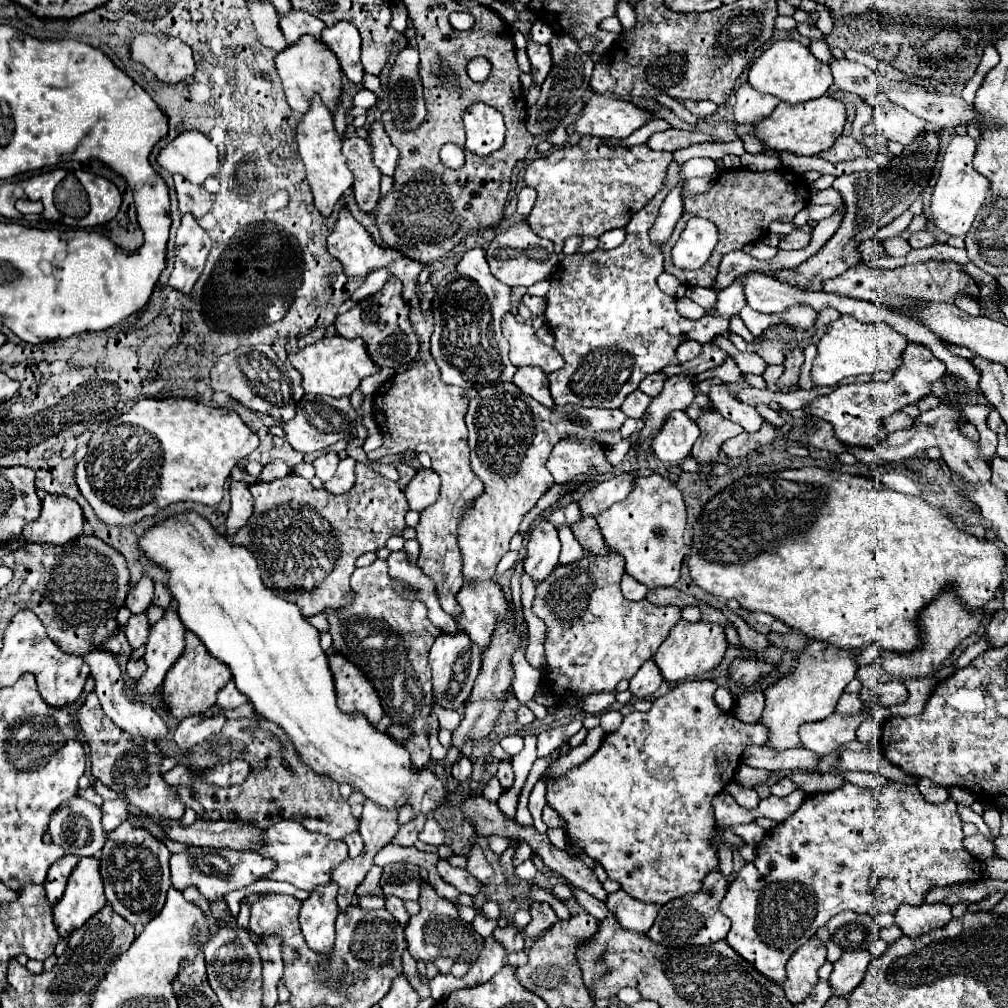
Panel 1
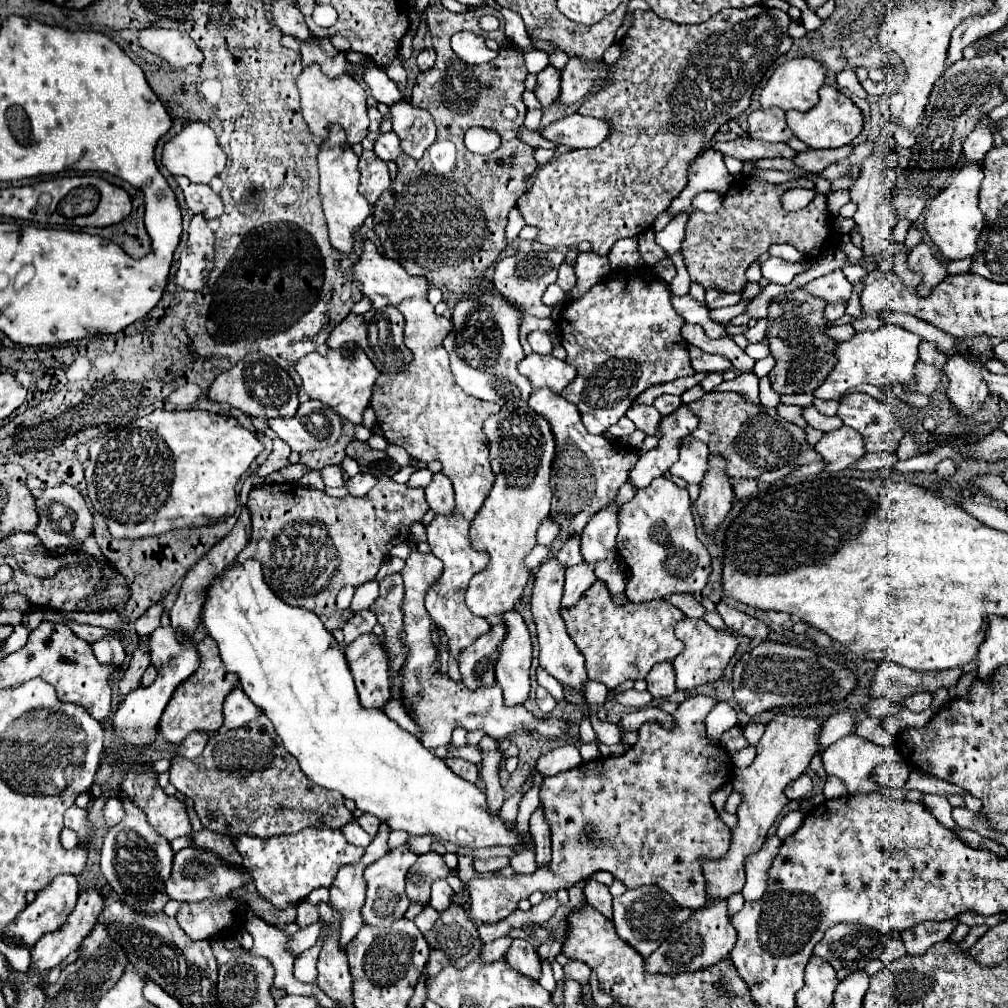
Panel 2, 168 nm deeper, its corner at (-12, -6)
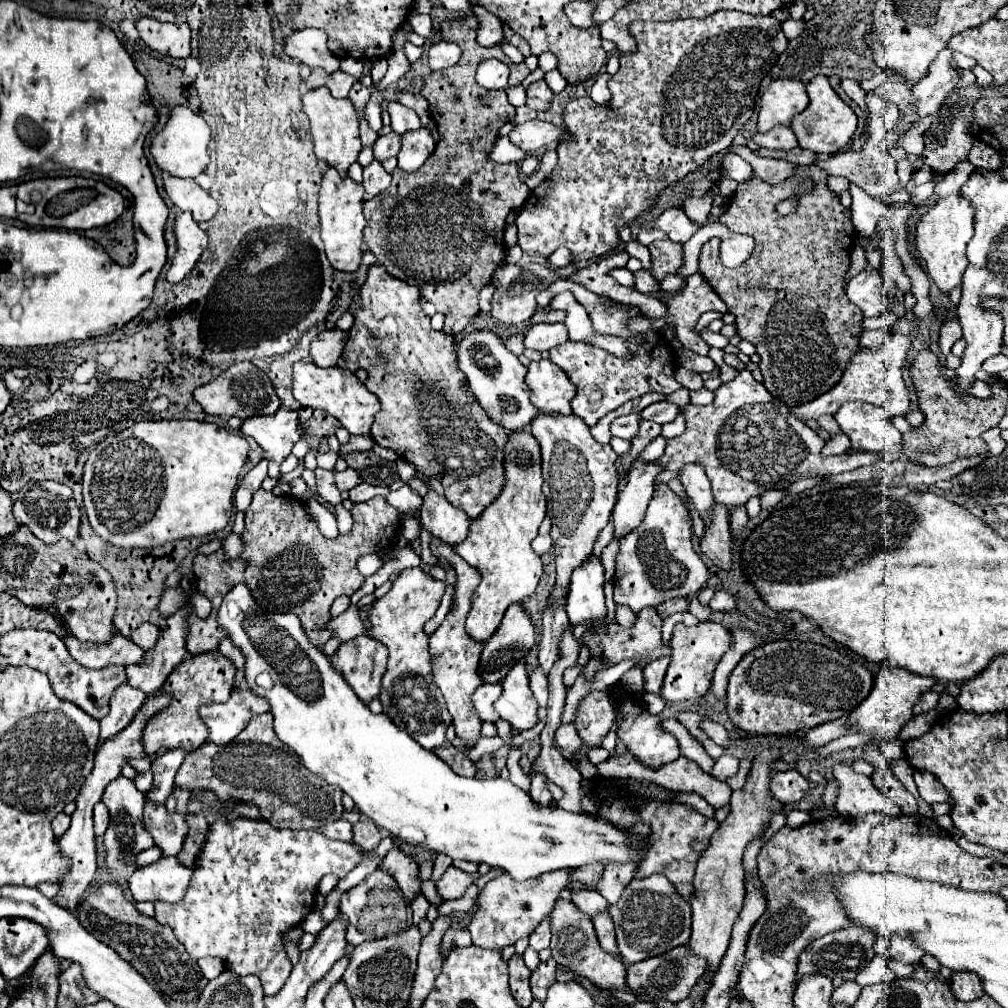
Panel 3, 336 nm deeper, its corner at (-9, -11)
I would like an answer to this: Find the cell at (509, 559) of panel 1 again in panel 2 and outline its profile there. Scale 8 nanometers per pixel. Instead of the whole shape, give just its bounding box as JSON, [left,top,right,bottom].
[527,546,549,572]

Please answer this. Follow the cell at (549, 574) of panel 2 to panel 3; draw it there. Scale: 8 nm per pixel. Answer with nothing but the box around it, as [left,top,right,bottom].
[574,691,614,745]

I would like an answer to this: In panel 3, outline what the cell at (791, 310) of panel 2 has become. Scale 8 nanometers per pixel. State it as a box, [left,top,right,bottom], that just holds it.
[700,165,862,407]

